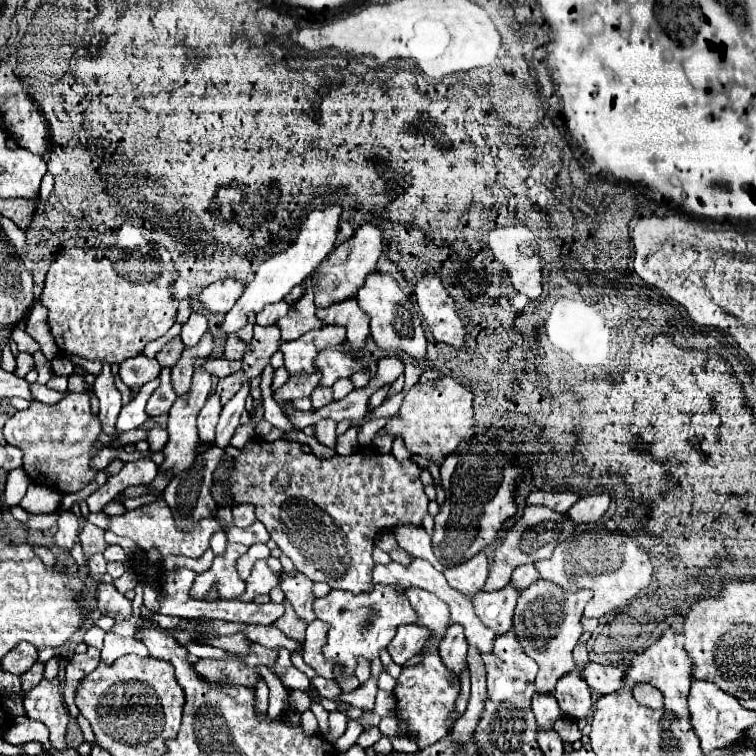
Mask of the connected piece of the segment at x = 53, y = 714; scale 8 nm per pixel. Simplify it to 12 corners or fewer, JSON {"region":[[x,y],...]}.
{"region":[[59,677],[23,695],[29,719],[51,731],[55,749],[67,749],[69,711]]}

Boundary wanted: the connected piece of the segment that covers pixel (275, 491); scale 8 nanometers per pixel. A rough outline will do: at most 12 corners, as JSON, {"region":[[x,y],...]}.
{"region":[[255,435],[229,469],[295,569],[371,589],[379,533],[421,525],[421,469]]}

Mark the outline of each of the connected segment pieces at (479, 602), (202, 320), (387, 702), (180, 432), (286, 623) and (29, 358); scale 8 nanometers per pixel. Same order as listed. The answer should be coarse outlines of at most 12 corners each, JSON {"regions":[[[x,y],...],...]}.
{"regions":[[[519,589],[477,593],[475,613],[495,633],[513,627]],[[191,313],[183,325],[181,339],[185,347],[199,343],[207,331],[207,317]],[[379,690],[374,713],[381,718],[396,715],[392,692]],[[195,361],[191,389],[177,397],[161,471],[193,465],[199,435],[195,419],[211,393],[211,375]],[[289,601],[273,625],[287,637],[303,641],[307,623],[295,615]],[[17,355],[17,377],[25,377],[35,367],[33,355]]]}

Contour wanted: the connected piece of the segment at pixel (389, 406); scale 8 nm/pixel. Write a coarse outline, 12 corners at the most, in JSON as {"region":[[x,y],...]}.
{"region":[[405,392],[385,399],[371,413],[366,413],[365,423],[395,415],[402,405]]}

